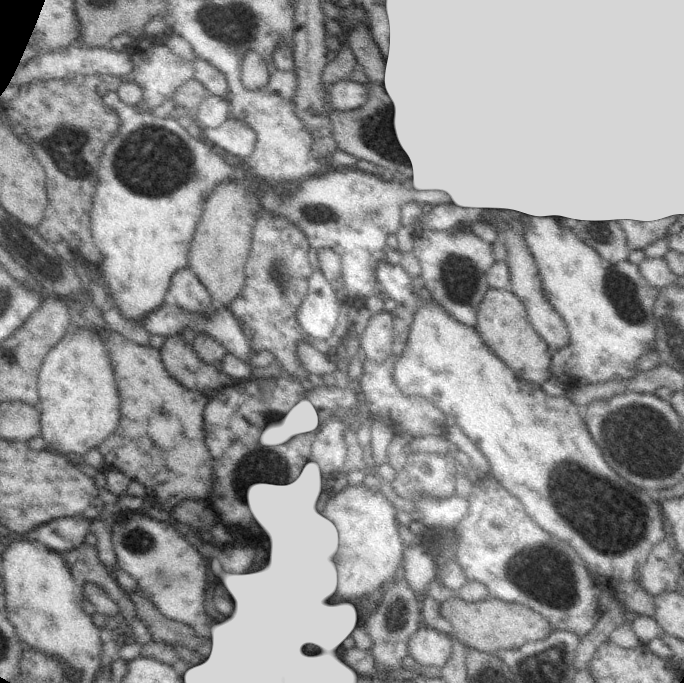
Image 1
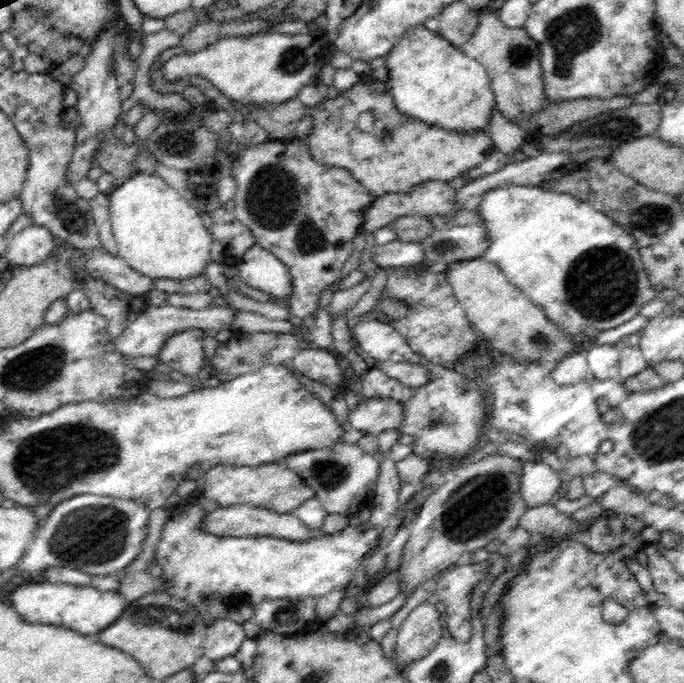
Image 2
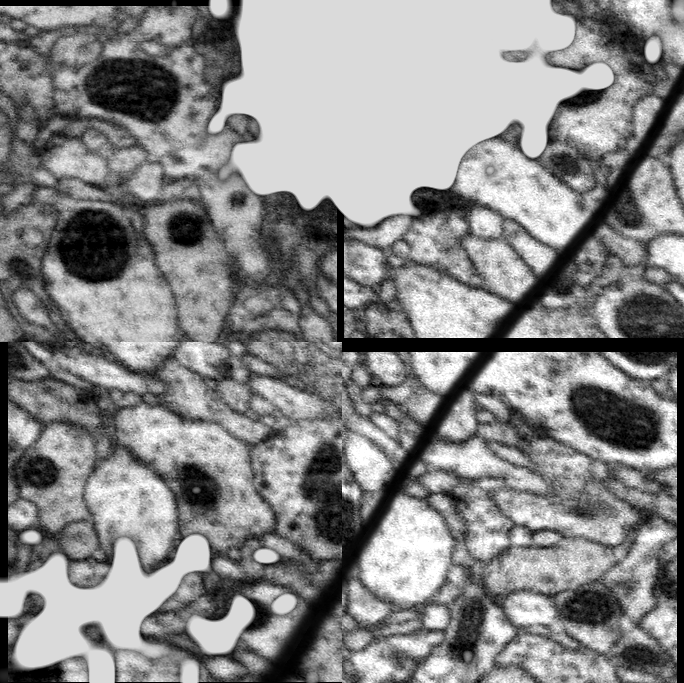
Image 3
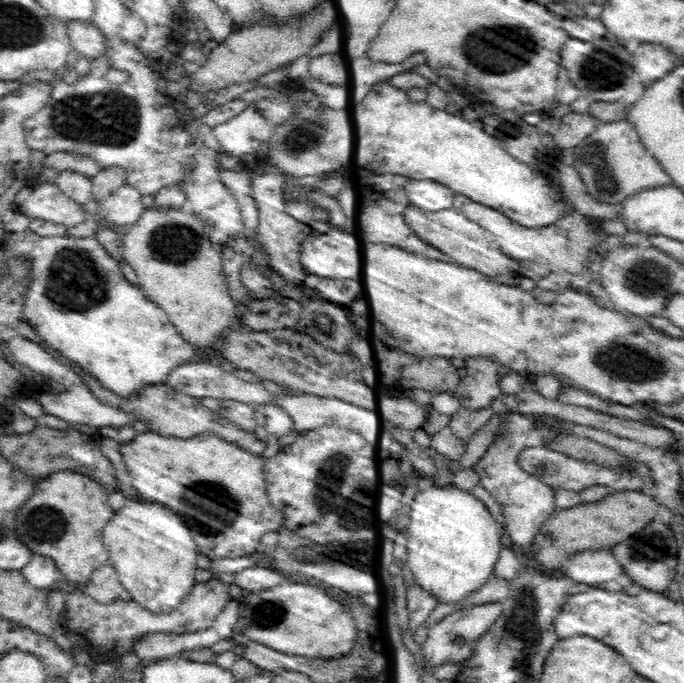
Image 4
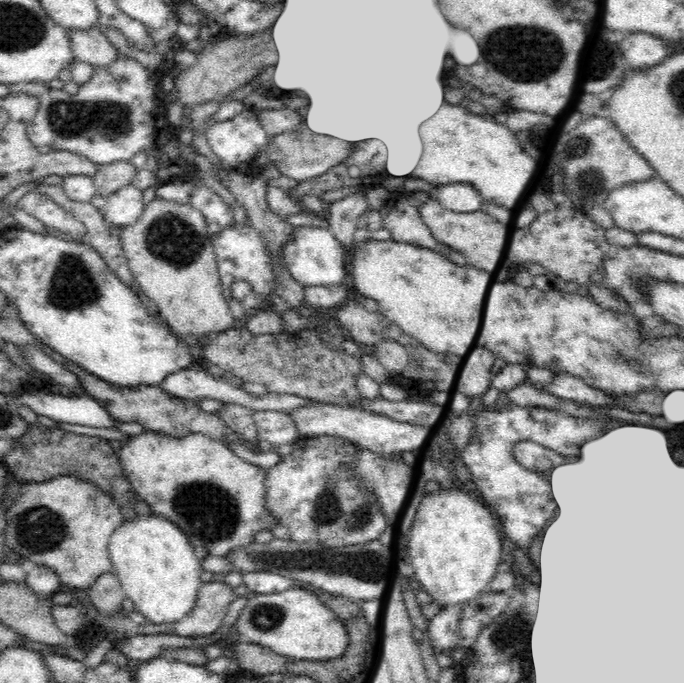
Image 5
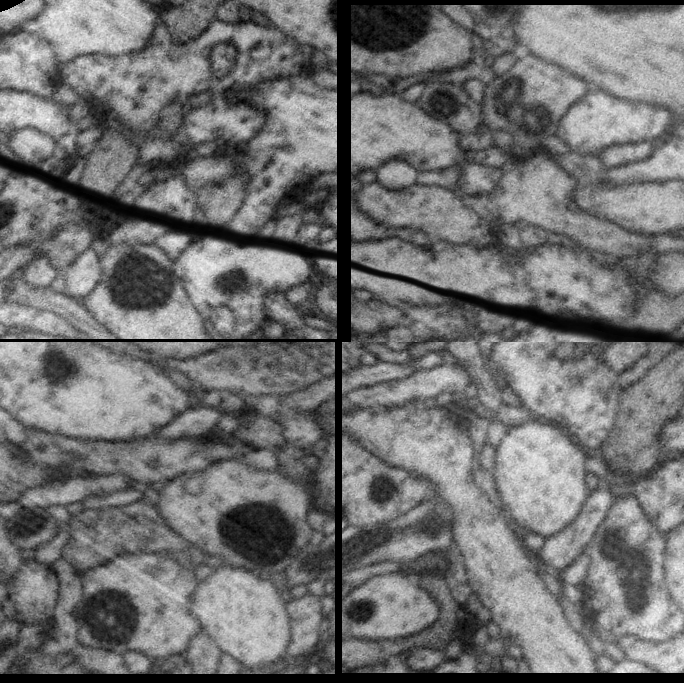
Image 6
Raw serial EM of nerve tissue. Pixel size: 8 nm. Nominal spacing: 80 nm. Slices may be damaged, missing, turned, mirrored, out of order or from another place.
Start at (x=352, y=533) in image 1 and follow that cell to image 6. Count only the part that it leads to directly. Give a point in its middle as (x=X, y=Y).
(x=540, y=471)

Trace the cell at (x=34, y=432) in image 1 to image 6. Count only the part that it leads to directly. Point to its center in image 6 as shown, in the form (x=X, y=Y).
(x=203, y=657)

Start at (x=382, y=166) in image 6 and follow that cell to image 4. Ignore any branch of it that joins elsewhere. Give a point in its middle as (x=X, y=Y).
(x=428, y=195)

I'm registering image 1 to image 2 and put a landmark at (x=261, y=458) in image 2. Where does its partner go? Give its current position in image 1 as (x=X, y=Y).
(x=484, y=344)

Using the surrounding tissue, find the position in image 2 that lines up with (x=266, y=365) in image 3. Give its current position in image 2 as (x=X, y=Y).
(x=404, y=271)

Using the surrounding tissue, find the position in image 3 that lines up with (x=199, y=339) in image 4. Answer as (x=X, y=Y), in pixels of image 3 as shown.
(x=195, y=324)

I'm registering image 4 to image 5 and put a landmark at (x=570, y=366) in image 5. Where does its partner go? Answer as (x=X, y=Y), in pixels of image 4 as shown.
(x=573, y=371)

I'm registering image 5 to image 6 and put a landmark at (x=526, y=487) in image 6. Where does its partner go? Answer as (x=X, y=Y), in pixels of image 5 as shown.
(x=437, y=557)

